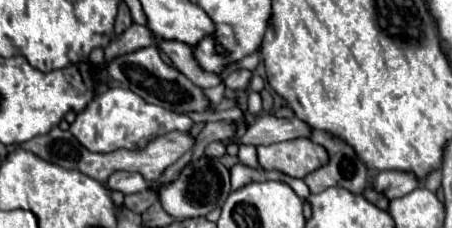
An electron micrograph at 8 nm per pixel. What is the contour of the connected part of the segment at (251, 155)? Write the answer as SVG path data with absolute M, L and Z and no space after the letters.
M239 145L239 161L249 165L249 167L259 167L257 163L257 151L253 145Z

